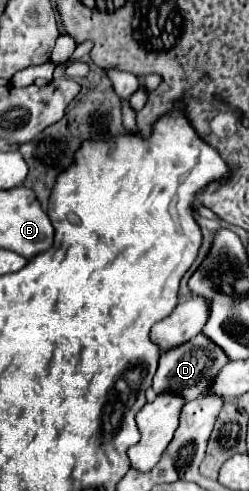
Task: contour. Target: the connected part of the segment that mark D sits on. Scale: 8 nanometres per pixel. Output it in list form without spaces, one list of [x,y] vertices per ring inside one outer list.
[[[199,334],[193,340],[185,342],[183,346],[177,346],[177,348],[169,350],[167,354],[161,354],[159,368],[153,378],[153,388],[155,388],[155,392],[171,390],[171,392],[181,394],[187,400],[195,400],[207,392],[215,374],[221,370],[221,366],[227,364],[227,360],[229,358],[225,356],[225,352],[217,344],[213,344],[203,334]]]

